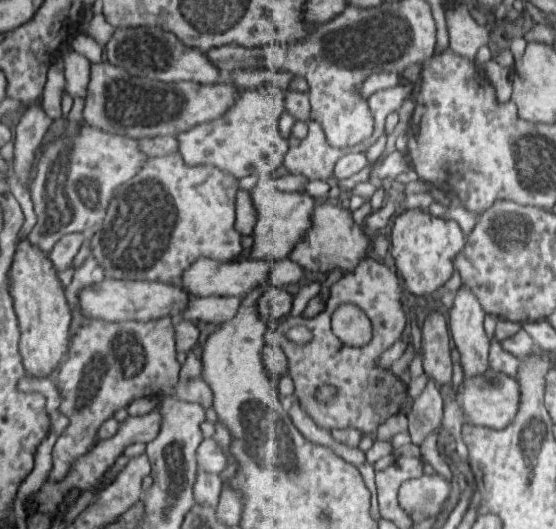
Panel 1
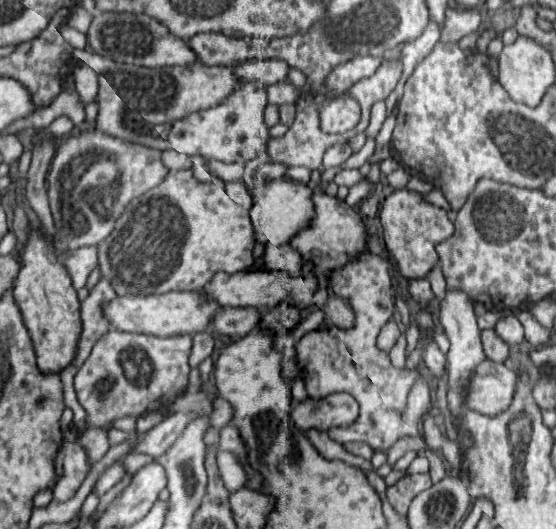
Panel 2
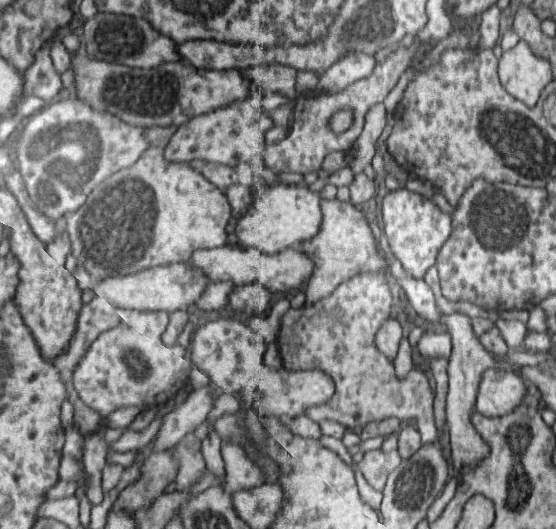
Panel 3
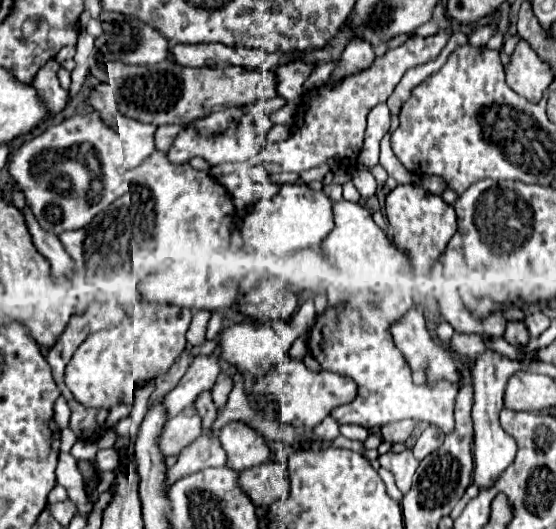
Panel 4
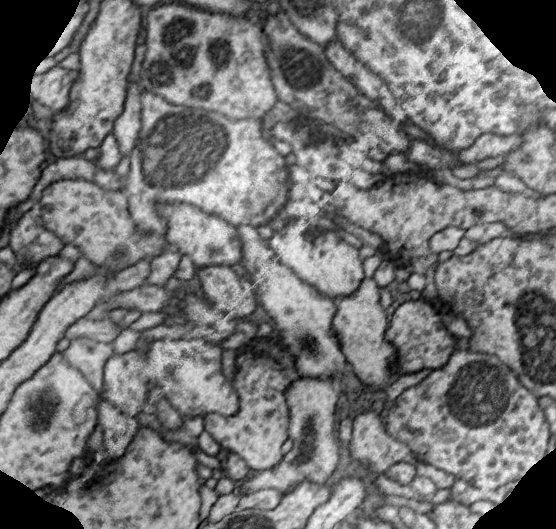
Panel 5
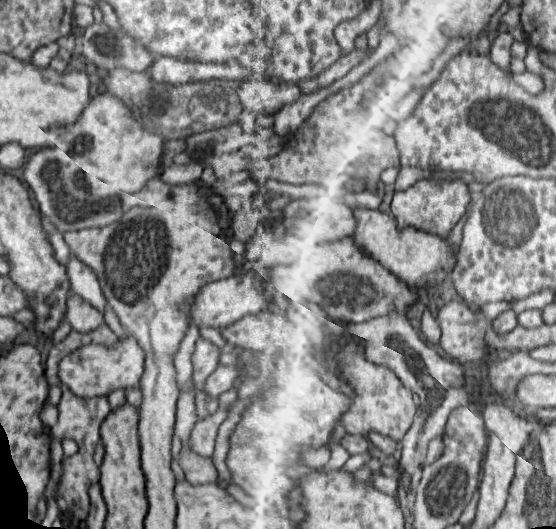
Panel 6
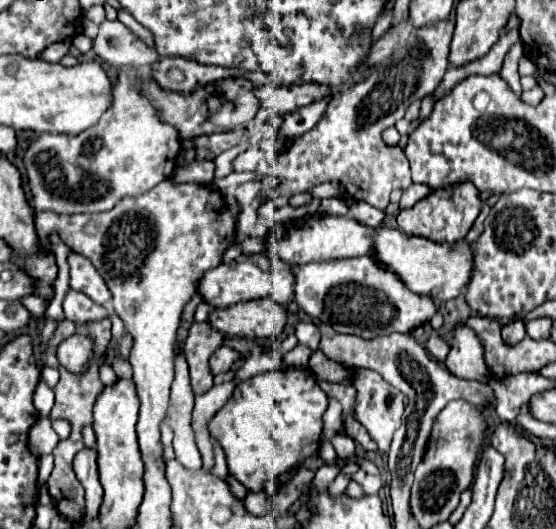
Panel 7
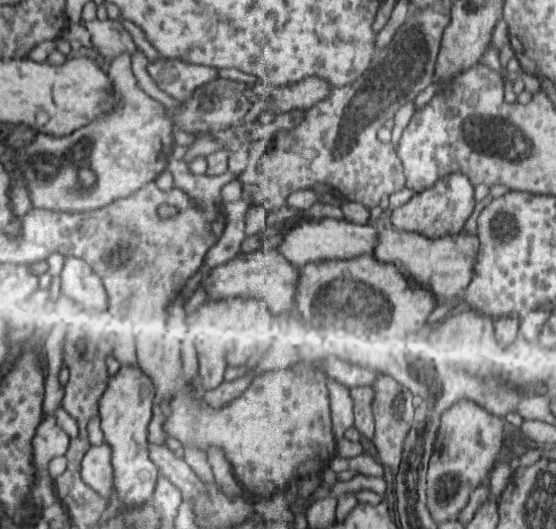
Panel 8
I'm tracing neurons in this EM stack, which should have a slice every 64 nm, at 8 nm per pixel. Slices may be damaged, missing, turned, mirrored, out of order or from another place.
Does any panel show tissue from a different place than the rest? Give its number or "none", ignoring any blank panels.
none

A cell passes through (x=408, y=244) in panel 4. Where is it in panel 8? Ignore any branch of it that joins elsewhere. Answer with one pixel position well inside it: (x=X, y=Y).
(x=441, y=210)

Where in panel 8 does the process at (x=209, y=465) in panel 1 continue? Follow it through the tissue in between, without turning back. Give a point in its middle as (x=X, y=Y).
(x=280, y=430)

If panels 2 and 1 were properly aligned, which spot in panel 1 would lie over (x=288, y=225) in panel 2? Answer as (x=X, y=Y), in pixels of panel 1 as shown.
(x=301, y=238)

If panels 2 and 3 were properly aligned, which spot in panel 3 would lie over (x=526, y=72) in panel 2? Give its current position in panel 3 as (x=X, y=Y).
(x=525, y=75)

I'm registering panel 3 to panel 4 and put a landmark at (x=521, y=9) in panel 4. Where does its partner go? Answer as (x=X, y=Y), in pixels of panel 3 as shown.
(x=517, y=10)

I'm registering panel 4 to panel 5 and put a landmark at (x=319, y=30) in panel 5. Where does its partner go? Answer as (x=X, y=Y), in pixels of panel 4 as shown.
(x=145, y=50)

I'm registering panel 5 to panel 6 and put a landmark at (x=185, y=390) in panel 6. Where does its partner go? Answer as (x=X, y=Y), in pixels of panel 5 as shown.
(x=130, y=283)

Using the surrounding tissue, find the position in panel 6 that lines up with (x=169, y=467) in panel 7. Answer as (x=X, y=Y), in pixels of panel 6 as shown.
(x=175, y=481)

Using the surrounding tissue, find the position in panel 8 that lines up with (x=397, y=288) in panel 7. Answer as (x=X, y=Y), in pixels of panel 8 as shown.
(x=388, y=287)

